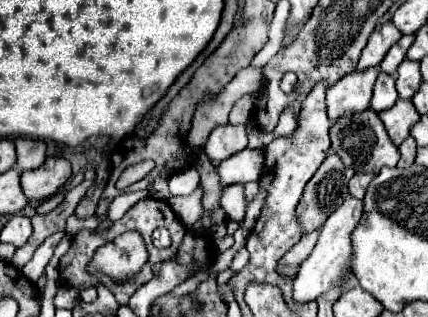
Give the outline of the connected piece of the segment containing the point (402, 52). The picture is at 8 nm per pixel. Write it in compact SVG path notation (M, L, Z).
M402 36L402 38L390 48L390 52L384 56L384 60L380 62L380 70L386 72L386 74L394 74L396 68L398 68L398 64L406 58L406 50L410 48L410 44L412 44L412 36Z

